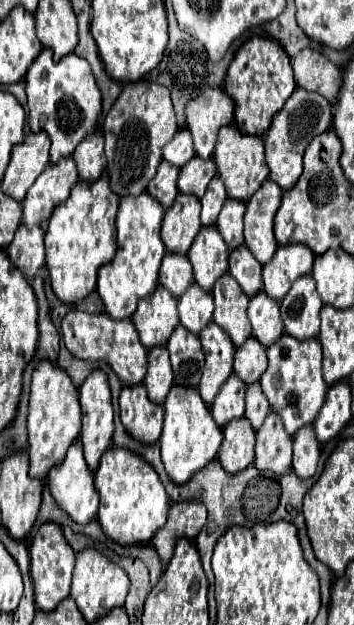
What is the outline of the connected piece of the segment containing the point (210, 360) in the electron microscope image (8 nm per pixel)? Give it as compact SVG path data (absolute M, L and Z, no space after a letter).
M209 323L201 335L201 345L205 351L205 369L199 383L199 393L207 405L213 403L217 391L225 383L225 379L233 373L233 355L235 345L217 323Z

